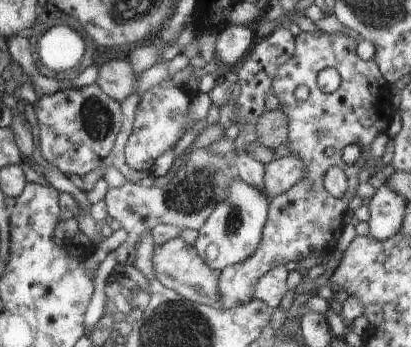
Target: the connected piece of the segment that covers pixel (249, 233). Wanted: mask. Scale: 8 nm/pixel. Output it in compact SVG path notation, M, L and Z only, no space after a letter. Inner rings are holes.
M233 179L226 188L227 198L219 202L211 211L209 218L203 223L198 230L199 236L195 242L195 250L201 257L201 260L209 266L209 268L222 271L225 267L232 264L240 263L242 260L248 259L260 245L263 227L267 222L269 198L266 197L257 187L252 187L243 179Z

